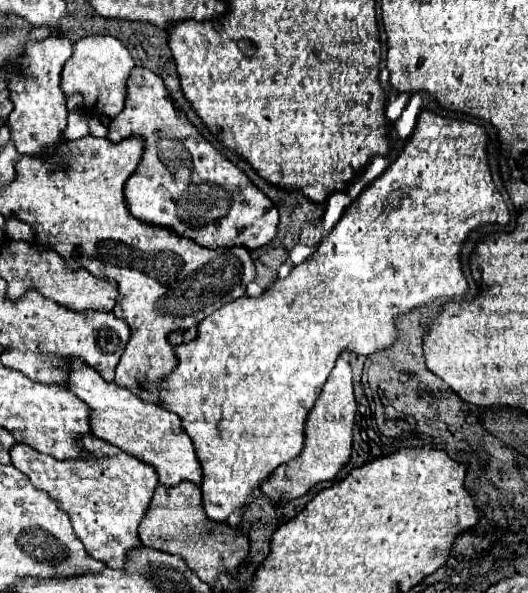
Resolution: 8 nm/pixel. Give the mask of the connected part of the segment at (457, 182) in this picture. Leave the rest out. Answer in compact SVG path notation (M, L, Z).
M420 112L414 134L408 140L408 144L404 146L404 150L400 152L400 156L388 166L388 170L382 176L378 176L346 208L340 222L320 242L318 250L306 262L294 266L290 276L286 276L284 280L282 278L276 280L274 286L268 288L262 296L258 296L258 298L242 296L242 298L238 298L230 304L224 304L220 310L216 310L212 316L208 316L200 322L200 326L198 326L200 334L198 334L196 340L192 340L188 344L180 344L176 348L180 364L176 366L176 370L172 374L168 374L164 378L164 384L162 384L164 390L160 392L162 408L172 410L182 418L184 430L188 432L188 436L192 438L192 442L196 446L196 454L198 454L202 470L204 470L204 482L200 486L202 488L202 498L204 498L204 510L206 510L210 520L226 522L228 516L236 508L246 504L254 486L258 486L260 482L270 478L280 464L286 464L286 462L294 460L302 452L302 448L304 448L304 424L306 424L308 412L312 410L316 398L320 396L322 386L326 384L326 380L328 380L328 376L334 368L334 362L342 352L358 352L362 356L370 356L374 352L392 348L394 342L398 340L398 328L396 326L398 326L400 316L406 316L406 314L410 314L412 310L418 310L418 308L428 308L440 296L446 296L446 298L448 296L464 296L468 292L468 282L462 274L462 264L460 264L460 252L462 252L464 240L482 224L502 224L502 226L506 226L510 222L508 206L504 204L504 198L496 190L496 184L494 184L492 174L490 174L486 144L488 144L488 134L478 124L464 122L464 120L454 120L454 118L444 118L444 116L438 116L434 112Z

